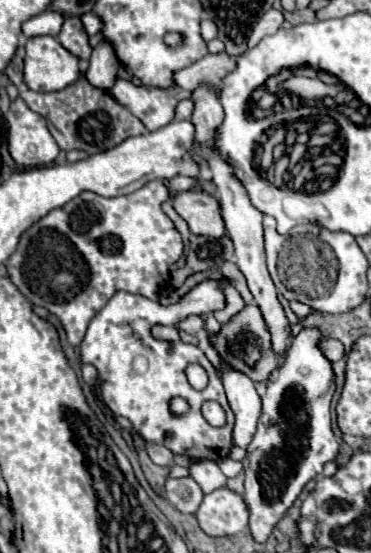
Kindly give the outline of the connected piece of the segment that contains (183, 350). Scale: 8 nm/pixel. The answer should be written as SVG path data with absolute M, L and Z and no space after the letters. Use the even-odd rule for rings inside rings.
M214 280L202 282L184 298L180 298L178 304L172 304L172 306L160 306L158 302L152 302L144 296L116 292L108 300L108 304L92 318L88 332L80 344L80 358L84 364L92 364L98 370L98 378L102 382L100 394L106 406L116 416L128 418L144 440L164 444L174 454L220 460L228 456L228 450L232 446L230 434L232 434L232 422L234 422L230 406L224 396L222 380L218 378L210 360L204 356L204 352L198 346L186 344L186 342L162 342L152 338L148 330L154 324L176 324L178 320L194 314L194 308L196 308L196 314L206 314L206 312L224 308L224 296L222 296L220 284ZM136 356L144 356L148 360L144 374L136 374L132 370ZM190 362L200 364L208 372L210 382L204 390L194 390L188 384L184 376L184 368ZM172 396L182 396L190 402L192 408L186 416L170 416L168 402ZM206 400L214 400L224 408L226 424L222 428L214 428L202 418L200 406Z

